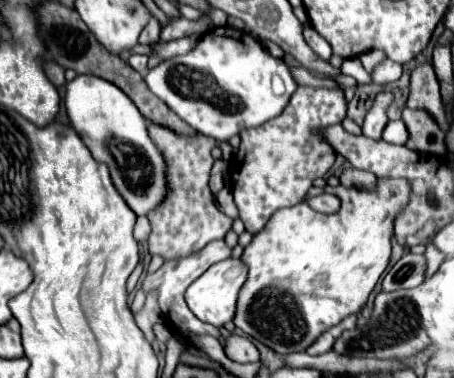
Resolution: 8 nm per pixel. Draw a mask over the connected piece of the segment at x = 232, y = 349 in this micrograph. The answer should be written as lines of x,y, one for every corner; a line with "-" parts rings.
236,334
224,340
224,352
234,362
258,362
260,360
256,346
248,338
236,336

